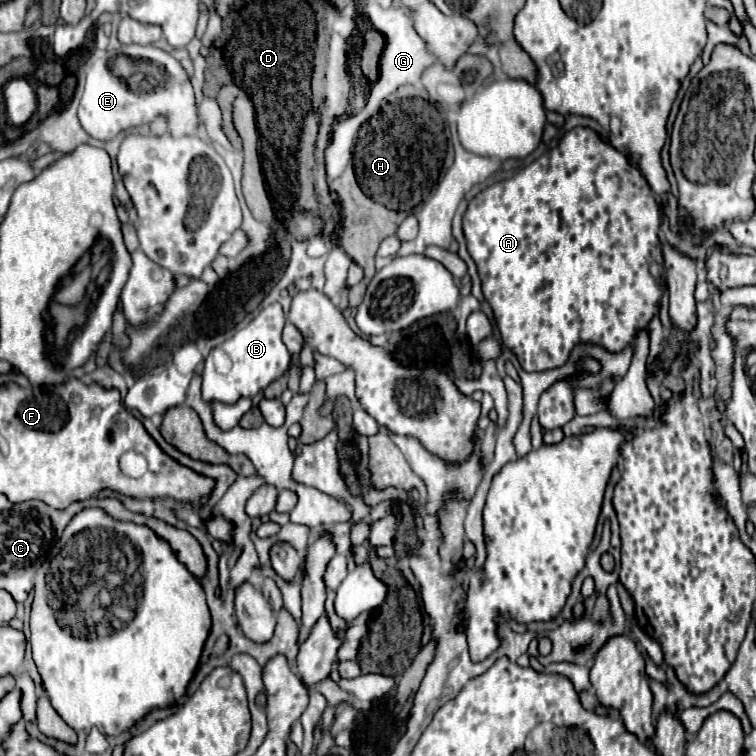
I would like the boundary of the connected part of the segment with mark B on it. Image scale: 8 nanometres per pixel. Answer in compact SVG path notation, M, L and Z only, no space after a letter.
M269 304L265 306L243 330L239 330L235 336L225 340L221 348L231 358L231 370L227 374L219 374L213 366L213 358L205 358L205 370L203 370L203 400L205 402L223 402L223 404L235 404L239 398L253 398L259 392L263 392L271 382L279 380L291 366L291 354L285 348L281 340L281 332L285 326L285 314L281 304Z

